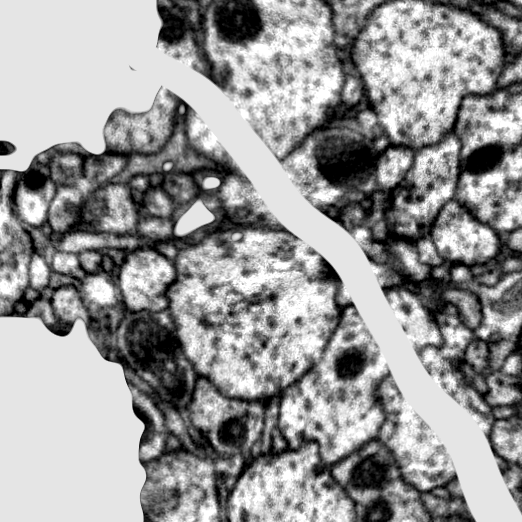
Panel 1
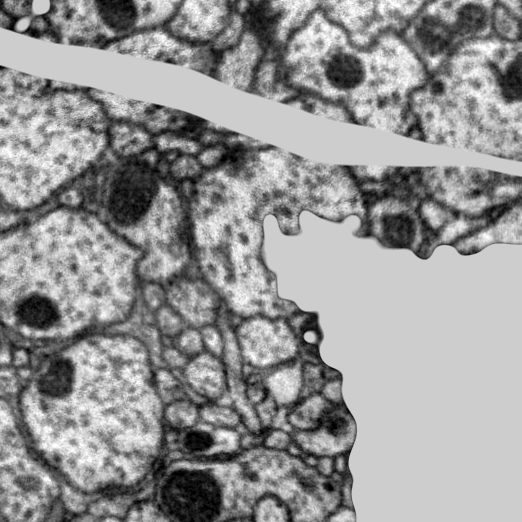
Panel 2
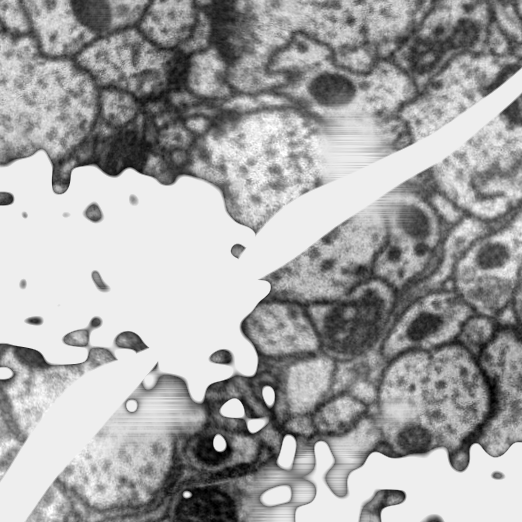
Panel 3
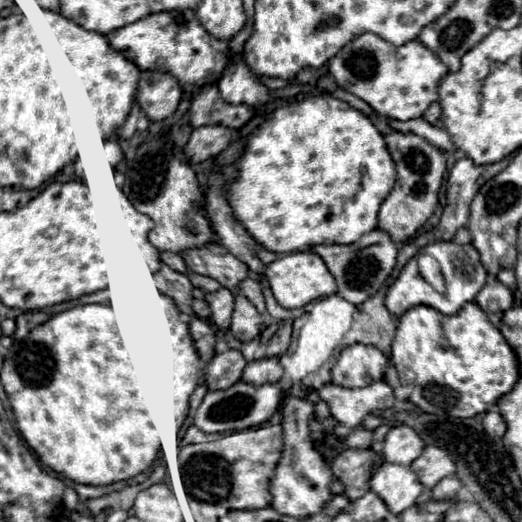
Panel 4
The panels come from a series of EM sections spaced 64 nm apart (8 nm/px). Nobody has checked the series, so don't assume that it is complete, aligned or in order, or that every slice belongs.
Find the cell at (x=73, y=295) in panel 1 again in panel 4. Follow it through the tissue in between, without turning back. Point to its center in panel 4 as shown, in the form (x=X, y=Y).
(x=359, y=365)

